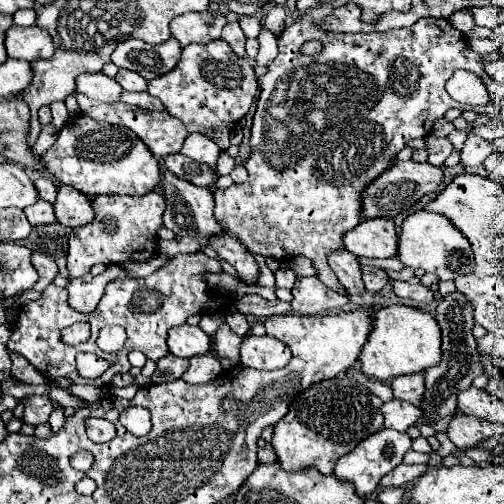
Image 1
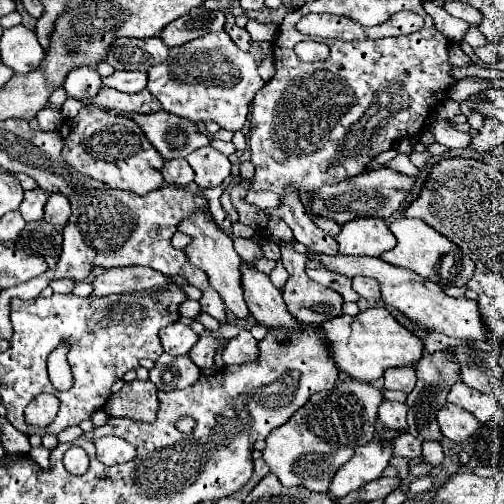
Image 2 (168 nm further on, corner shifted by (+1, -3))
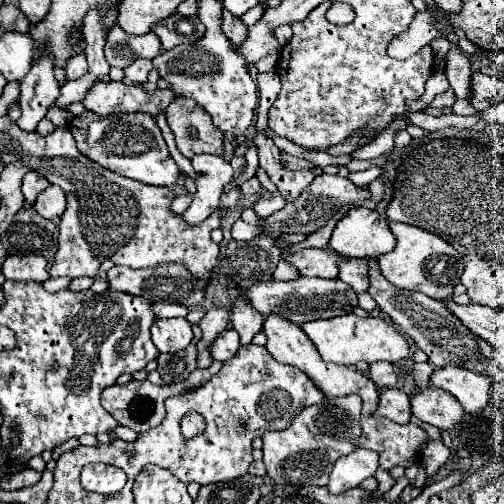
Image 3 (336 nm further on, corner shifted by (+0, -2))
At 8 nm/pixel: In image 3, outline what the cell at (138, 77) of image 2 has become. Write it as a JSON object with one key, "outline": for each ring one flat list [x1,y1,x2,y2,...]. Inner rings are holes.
{"outline":[[141,58,137,62,133,62,129,68,125,68,125,76,133,82,147,82,147,74,153,68,151,58]]}

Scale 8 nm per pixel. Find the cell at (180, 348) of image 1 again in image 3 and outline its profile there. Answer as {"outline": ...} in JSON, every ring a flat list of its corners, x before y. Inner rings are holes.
{"outline":[[159,318,151,326,151,340,159,352,177,352,189,346,193,338,187,318]]}

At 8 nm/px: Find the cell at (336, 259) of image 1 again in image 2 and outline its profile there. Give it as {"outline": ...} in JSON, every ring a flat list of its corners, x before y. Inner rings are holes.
{"outline":[[288,187,286,197,282,197,282,205,278,209,266,211,270,217,280,217,292,231,294,239,304,243,310,251,320,251,324,255,336,255,338,243,334,237,326,235,322,229,318,229,312,219,304,213,304,207,298,199,298,193]]}

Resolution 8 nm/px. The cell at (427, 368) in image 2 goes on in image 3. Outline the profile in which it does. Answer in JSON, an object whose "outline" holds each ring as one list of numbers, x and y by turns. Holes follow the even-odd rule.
{"outline":[[411,416,410,422,417,424,429,434,429,442,421,454,421,464,425,466,425,472,427,472,427,484,435,482,435,476,439,474,439,470,447,464,449,460,449,448,441,442,441,430,437,430,435,426,429,426,429,424,423,424,421,420,417,420,415,416]]}

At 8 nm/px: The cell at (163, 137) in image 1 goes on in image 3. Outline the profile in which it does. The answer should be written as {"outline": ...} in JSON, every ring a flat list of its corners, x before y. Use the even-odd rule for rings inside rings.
{"outline":[[175,98,165,110,167,124,171,126,177,148,185,158,195,158,199,154,213,154,223,158,225,132,213,126,207,110,201,110,191,98]]}

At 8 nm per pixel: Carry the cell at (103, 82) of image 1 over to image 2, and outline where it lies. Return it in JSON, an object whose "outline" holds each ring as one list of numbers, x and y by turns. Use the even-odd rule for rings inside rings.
{"outline":[[78,67,68,73,64,89,68,97,86,103,86,99,92,99,92,95,96,95,102,89,102,77,92,67]]}

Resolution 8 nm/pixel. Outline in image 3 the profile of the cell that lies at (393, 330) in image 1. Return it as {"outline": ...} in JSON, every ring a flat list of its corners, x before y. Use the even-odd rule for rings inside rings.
{"outline":[[345,314,345,316,337,316,337,318,329,318,329,320,313,320,313,322,301,324,301,330,317,346,317,350,325,362,355,366,361,360,365,360,369,364,385,360,385,362,397,364,399,360,409,356,407,340,391,324,387,324,385,320,375,318,375,316,359,318,355,314]]}

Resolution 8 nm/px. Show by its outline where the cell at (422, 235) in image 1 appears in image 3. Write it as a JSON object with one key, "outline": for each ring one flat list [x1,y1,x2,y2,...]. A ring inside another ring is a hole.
{"outline":[[389,222,391,232,397,238,397,246,393,252,387,252,385,256,379,258,379,268,381,274,397,288,401,290,413,290,421,292,429,298,443,300,453,298,453,288,459,284,459,276,463,274,463,258,461,254,447,244,443,238,421,230,417,226,401,224,401,222]]}

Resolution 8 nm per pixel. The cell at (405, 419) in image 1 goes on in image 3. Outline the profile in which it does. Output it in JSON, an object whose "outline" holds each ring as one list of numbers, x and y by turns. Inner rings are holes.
{"outline":[[399,388,383,390,381,400,379,400,379,414,397,424,407,424,411,418,409,396]]}

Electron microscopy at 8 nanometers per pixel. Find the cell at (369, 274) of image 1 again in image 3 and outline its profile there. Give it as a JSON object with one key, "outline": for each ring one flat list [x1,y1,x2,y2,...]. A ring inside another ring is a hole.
{"outline":[[341,258,339,280,347,282,357,292,365,292,369,288,367,260,363,260,363,258]]}

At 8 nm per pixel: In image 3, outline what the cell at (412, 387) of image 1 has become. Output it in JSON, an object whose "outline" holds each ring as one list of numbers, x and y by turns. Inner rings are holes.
{"outline":[[375,362,369,366,369,378,377,388,395,388,399,382,399,370,391,362]]}

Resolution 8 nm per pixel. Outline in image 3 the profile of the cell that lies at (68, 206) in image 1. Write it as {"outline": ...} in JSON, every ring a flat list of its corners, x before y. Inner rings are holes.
{"outline":[[51,184,49,188,45,188,45,190,37,196,33,208,35,208,41,216,45,216,45,218,49,218,49,220,59,218,59,216,65,212,65,192,63,192,59,186,53,186,53,184]]}

